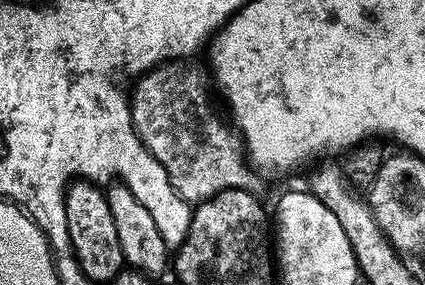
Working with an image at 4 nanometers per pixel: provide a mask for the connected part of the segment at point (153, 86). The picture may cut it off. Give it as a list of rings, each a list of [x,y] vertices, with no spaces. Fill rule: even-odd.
[[[169,61],[162,63],[135,80],[136,88],[130,91],[132,127],[146,149],[158,159],[158,165],[166,169],[170,185],[183,197],[185,202],[195,205],[230,189],[255,188],[257,172],[250,166],[244,149],[244,141],[239,131],[227,118],[216,112],[212,95],[208,92],[210,79],[188,61]]]

